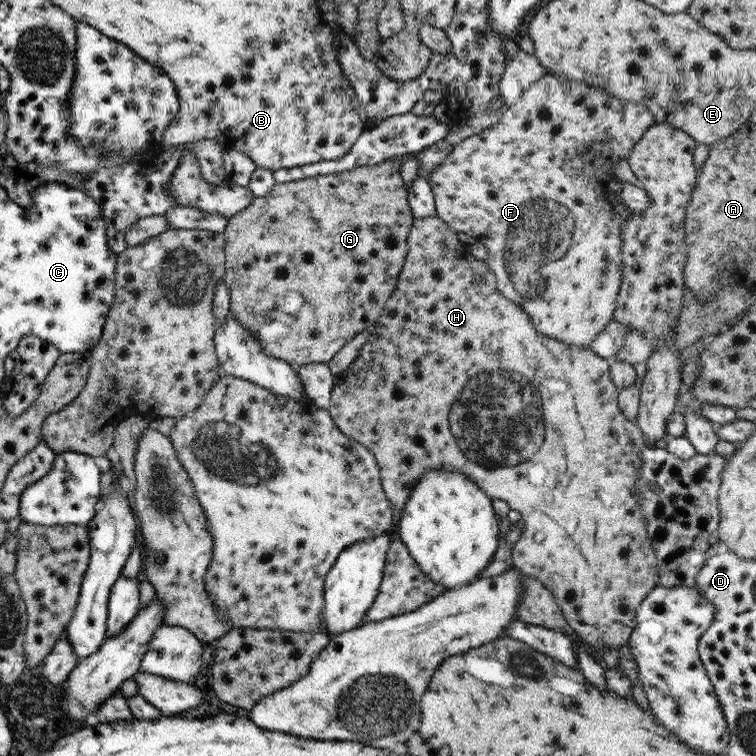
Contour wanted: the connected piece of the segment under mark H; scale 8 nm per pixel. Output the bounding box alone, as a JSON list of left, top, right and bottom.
[326,215,658,655]

